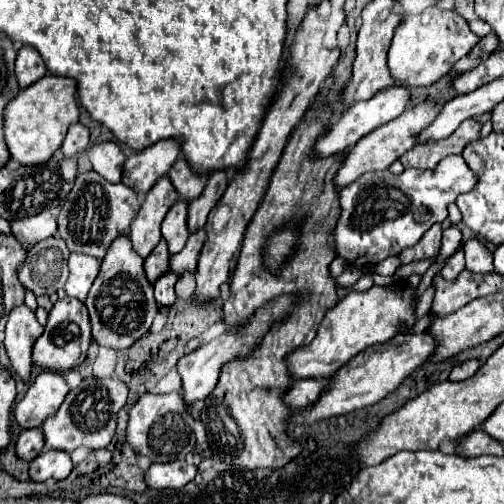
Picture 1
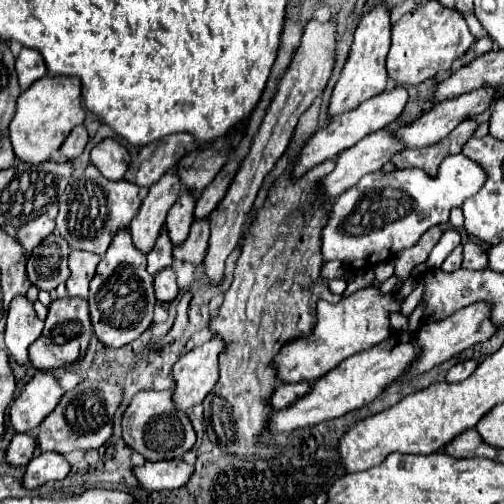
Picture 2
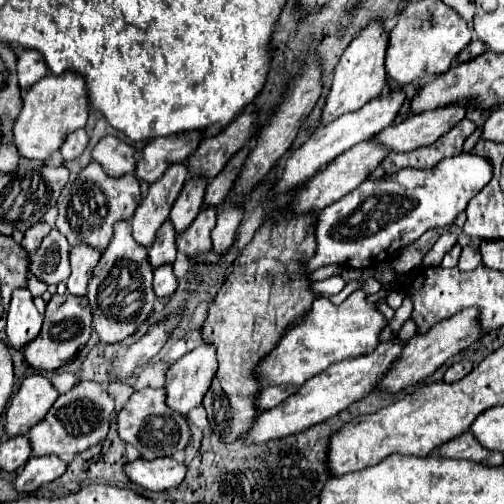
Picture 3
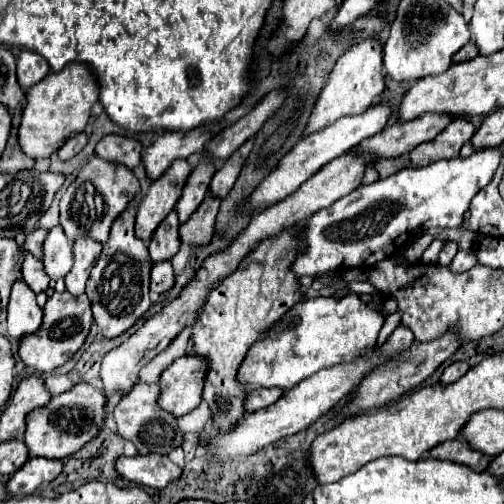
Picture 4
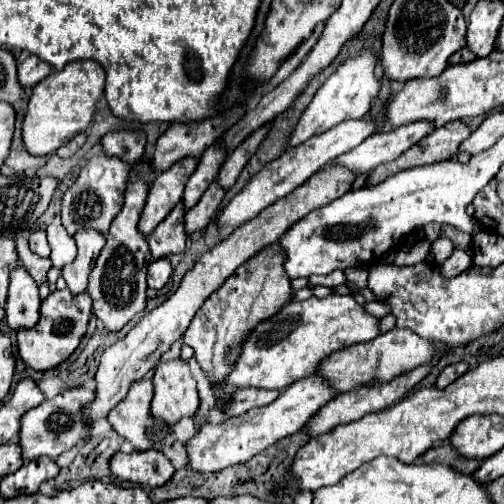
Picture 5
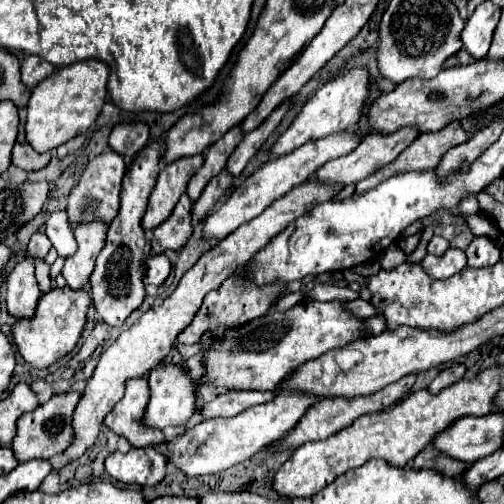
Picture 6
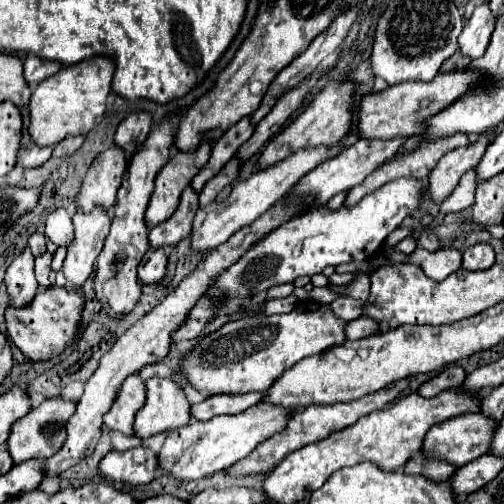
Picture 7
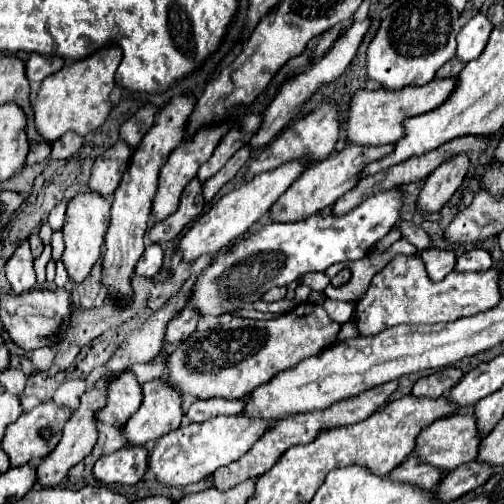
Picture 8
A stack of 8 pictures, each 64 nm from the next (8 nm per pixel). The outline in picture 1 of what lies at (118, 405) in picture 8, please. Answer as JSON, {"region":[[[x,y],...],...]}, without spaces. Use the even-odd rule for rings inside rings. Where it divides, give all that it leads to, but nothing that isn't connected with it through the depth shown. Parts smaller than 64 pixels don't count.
{"region":[[[144,394],[130,410],[130,422],[126,430],[126,442],[134,448],[136,454],[148,456],[152,462],[172,462],[184,460],[190,452],[194,452],[194,418],[188,412],[186,402],[180,394]]]}

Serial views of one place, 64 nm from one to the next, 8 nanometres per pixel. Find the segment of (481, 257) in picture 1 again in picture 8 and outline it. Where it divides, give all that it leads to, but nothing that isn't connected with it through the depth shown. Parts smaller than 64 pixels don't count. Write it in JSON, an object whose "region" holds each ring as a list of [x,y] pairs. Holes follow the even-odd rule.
{"region":[[[420,250],[418,256],[422,258],[428,278],[432,282],[444,280],[456,266],[456,254],[450,250]]]}

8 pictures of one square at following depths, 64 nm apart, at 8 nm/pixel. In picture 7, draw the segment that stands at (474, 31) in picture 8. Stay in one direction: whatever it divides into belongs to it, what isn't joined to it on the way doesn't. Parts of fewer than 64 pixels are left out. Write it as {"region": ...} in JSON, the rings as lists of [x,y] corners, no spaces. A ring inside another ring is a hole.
{"region":[[[488,4],[478,6],[474,10],[474,14],[470,16],[470,20],[464,24],[464,30],[458,38],[462,54],[470,56],[470,58],[484,56],[492,30],[494,30],[494,24],[496,24],[496,18],[492,16]]]}

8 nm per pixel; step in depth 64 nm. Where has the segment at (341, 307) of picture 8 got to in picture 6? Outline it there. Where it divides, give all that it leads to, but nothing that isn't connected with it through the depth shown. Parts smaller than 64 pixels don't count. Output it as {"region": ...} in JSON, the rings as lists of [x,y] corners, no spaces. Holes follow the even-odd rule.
{"region":[[[366,300],[346,302],[346,308],[348,308],[354,316],[360,316],[360,318],[370,318],[370,316],[378,316],[378,314],[380,314],[380,312],[376,312],[376,308],[372,308],[372,304],[366,302]]]}

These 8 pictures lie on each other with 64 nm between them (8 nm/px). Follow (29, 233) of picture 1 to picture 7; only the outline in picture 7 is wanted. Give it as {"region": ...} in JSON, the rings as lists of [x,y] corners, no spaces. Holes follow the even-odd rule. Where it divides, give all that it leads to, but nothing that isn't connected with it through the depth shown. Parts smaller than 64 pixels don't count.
{"region":[[[36,232],[28,238],[28,248],[32,250],[34,256],[40,256],[46,252],[46,236],[42,232]]]}

